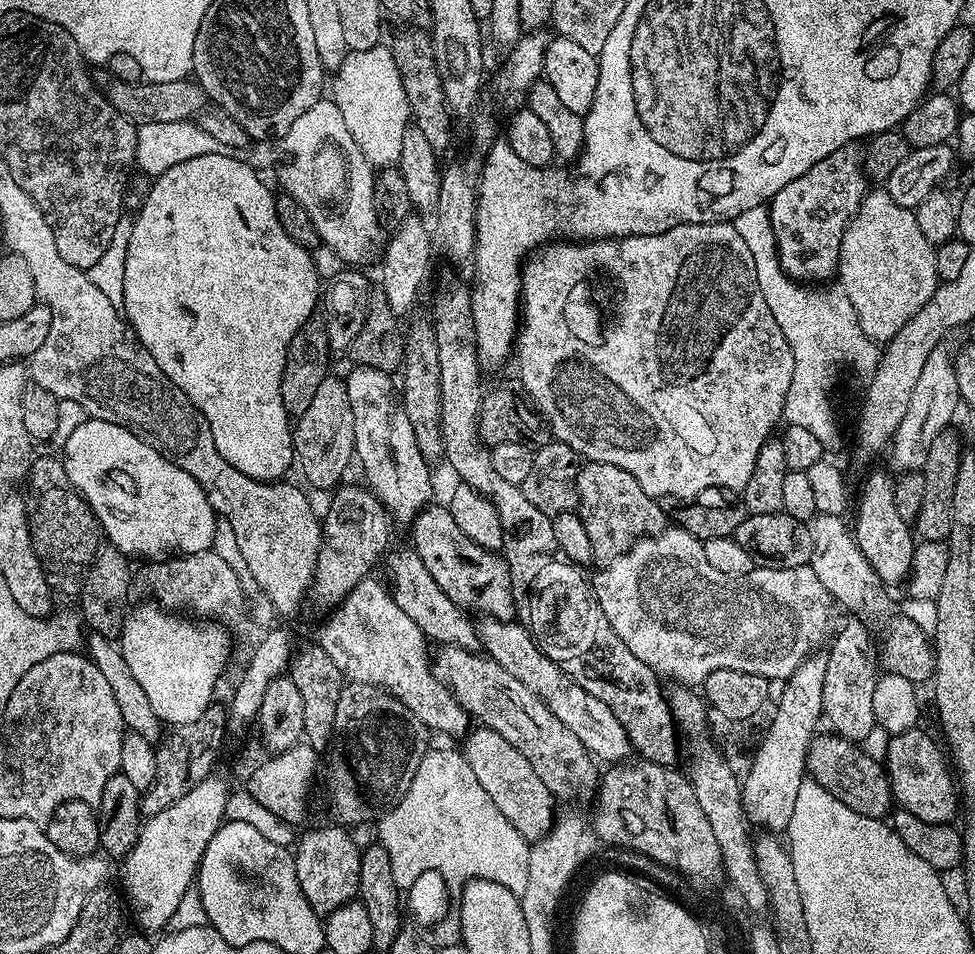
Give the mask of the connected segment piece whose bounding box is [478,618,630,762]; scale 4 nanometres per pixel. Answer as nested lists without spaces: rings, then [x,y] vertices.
[[[484,618],[481,621],[478,624],[480,642],[491,660],[498,662],[506,674],[514,674],[514,678],[518,678],[526,690],[533,692],[552,711],[554,718],[558,718],[558,722],[562,722],[562,726],[566,726],[566,730],[570,730],[570,734],[582,742],[586,751],[591,752],[600,762],[624,762],[629,759],[628,735],[622,722],[614,718],[614,710],[610,710],[606,702],[588,694],[578,682],[560,669],[559,664],[546,658],[544,650],[534,646],[532,634],[523,623],[495,618]]]

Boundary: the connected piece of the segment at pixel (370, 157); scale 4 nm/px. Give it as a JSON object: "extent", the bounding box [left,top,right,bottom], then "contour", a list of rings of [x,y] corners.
{"extent":[330,46,410,170],"contour":[[[377,46],[370,50],[366,50],[365,52],[349,51],[348,55],[344,57],[343,62],[341,62],[340,67],[335,69],[334,76],[336,76],[336,81],[334,81],[333,84],[331,81],[330,92],[333,92],[331,95],[334,97],[334,102],[338,106],[341,118],[346,122],[348,133],[354,138],[354,142],[358,142],[358,146],[362,150],[362,154],[366,157],[369,164],[376,170],[399,165],[400,155],[402,154],[402,134],[410,126],[410,113],[408,111],[408,103],[406,102],[406,90],[402,90],[402,74],[398,74],[398,66],[392,57],[391,47]]]}

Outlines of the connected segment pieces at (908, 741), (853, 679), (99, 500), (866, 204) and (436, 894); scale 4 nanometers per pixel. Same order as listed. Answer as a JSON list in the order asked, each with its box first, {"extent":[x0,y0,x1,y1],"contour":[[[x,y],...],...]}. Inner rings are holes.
[{"extent":[882,727,958,824],"contour":[[[919,727],[893,735],[888,741],[888,749],[882,755],[884,771],[892,787],[893,801],[903,811],[922,818],[922,822],[952,824],[956,816],[958,790],[954,785],[954,774],[946,761],[945,753]]]},{"extent":[823,623,877,743],"contour":[[[843,623],[839,629],[840,632],[831,648],[827,653],[826,677],[823,678],[823,717],[825,721],[828,720],[833,728],[831,728],[837,735],[843,736],[844,739],[850,740],[853,743],[864,742],[860,740],[866,739],[873,731],[876,725],[872,710],[872,697],[874,695],[874,688],[877,682],[877,675],[874,674],[874,668],[866,656],[865,652],[870,644],[868,638],[869,627],[867,623],[854,624],[849,626]]]},{"extent":[62,418,218,558],"contour":[[[89,418],[78,426],[78,430],[74,430],[74,434],[70,434],[62,446],[62,452],[64,469],[70,482],[91,506],[107,543],[116,547],[122,555],[129,558],[172,558],[177,554],[181,557],[192,556],[196,552],[211,549],[218,517],[204,488],[190,478],[186,470],[174,466],[174,462],[158,454],[154,446],[146,446],[146,442],[142,442],[142,438],[130,430],[114,422]]]},{"extent":[838,190,938,346],"contour":[[[886,190],[869,191],[842,234],[838,284],[858,314],[862,330],[883,346],[930,302],[938,286],[936,248],[918,230],[913,209],[898,206]]]},{"extent":[378,747,529,902],"contour":[[[436,747],[429,750],[422,758],[422,762],[418,762],[418,770],[414,774],[406,794],[390,812],[386,812],[380,817],[378,827],[380,827],[378,842],[386,850],[386,854],[390,854],[390,867],[394,869],[394,882],[400,888],[401,893],[406,894],[406,900],[448,900],[449,902],[457,902],[460,899],[461,890],[470,880],[493,880],[502,886],[506,886],[506,890],[517,894],[523,894],[526,890],[529,841],[525,840],[522,834],[518,834],[514,830],[514,826],[510,826],[510,822],[506,822],[502,810],[498,810],[498,806],[494,806],[494,802],[490,802],[490,794],[486,794],[486,790],[482,790],[482,782],[478,782],[478,778],[474,776],[474,770],[470,770],[466,758],[459,751],[451,752],[448,748]]]}]

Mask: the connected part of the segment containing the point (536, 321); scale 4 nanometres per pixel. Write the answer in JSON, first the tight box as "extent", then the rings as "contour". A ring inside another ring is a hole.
{"extent":[514,222,794,502],"contour":[[[721,222],[719,224],[683,224],[674,226],[662,234],[650,234],[649,236],[618,236],[607,240],[594,240],[591,242],[552,242],[548,244],[532,261],[525,263],[522,268],[522,323],[518,328],[518,343],[514,348],[514,356],[520,359],[520,380],[524,383],[523,391],[529,401],[534,405],[537,413],[546,421],[551,435],[559,443],[570,446],[585,461],[597,460],[606,462],[610,466],[618,466],[634,478],[638,478],[638,486],[646,490],[646,494],[657,498],[663,496],[676,496],[677,501],[687,502],[693,499],[699,492],[707,488],[721,490],[742,490],[746,482],[750,482],[750,474],[754,474],[754,462],[758,462],[758,454],[762,446],[773,435],[772,427],[781,423],[784,415],[784,403],[786,394],[790,390],[790,378],[794,378],[794,354],[790,354],[790,342],[786,342],[786,334],[782,334],[782,326],[774,322],[774,314],[770,314],[770,306],[766,306],[766,298],[762,298],[762,290],[758,286],[758,274],[756,263],[747,248],[746,242],[742,242],[742,234],[738,234],[735,223]]]}

